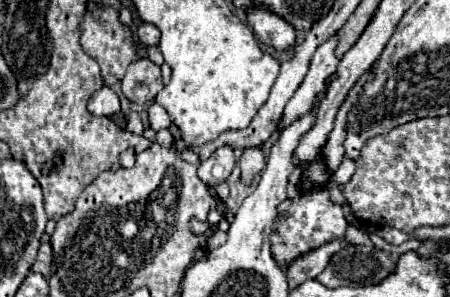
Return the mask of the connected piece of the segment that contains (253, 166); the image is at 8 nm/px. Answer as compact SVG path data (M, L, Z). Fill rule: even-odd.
M246 148L240 156L240 178L244 184L252 184L254 176L266 168L266 156L262 148Z

